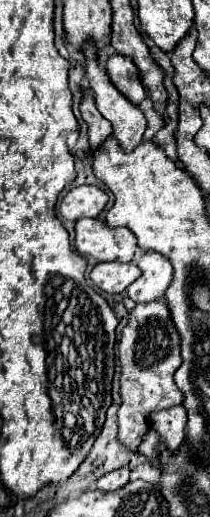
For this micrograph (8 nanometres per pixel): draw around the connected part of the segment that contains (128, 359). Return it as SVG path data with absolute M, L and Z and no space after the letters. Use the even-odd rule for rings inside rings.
M153 301L135 305L131 311L135 319L125 325L119 341L121 363L121 407L119 407L119 433L117 439L129 451L139 453L139 445L145 433L151 429L151 413L179 405L183 401L181 391L173 383L173 373L181 365L179 335L169 317L165 301Z

